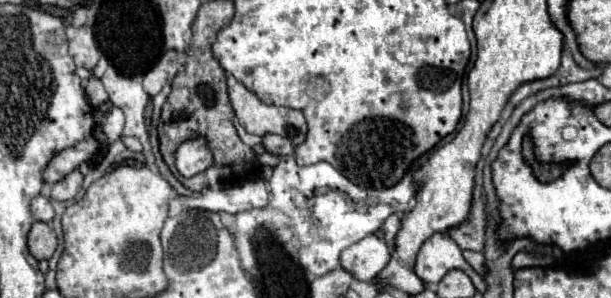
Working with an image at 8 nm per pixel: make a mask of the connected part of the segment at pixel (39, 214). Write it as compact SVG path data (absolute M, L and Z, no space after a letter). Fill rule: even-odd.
M36 196L36 198L32 200L32 214L34 214L34 218L40 220L40 222L52 222L52 218L54 218L54 208L52 208L52 204L50 204L48 198Z

